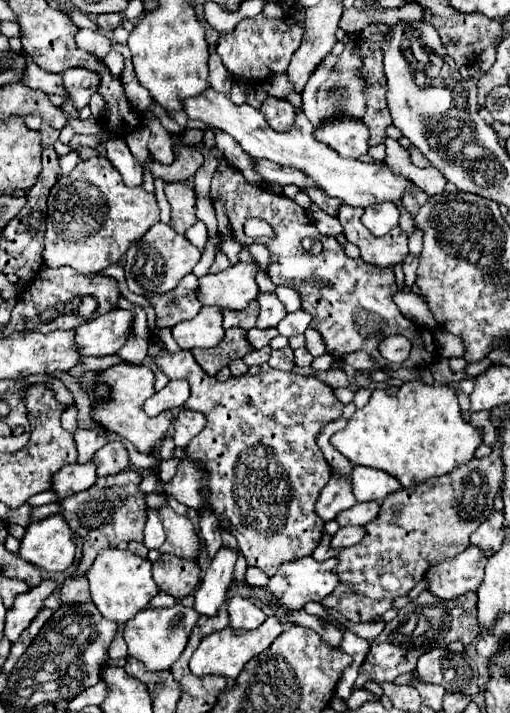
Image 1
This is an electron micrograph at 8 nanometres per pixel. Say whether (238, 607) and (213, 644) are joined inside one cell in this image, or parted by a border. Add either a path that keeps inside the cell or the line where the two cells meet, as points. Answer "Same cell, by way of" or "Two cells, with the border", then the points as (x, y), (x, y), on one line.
Two cells, with the border (229, 625), (230, 627), (239, 630), (255, 630), (255, 628), (259, 628), (259, 626), (261, 626), (261, 624), (263, 624), (263, 622), (268, 617)

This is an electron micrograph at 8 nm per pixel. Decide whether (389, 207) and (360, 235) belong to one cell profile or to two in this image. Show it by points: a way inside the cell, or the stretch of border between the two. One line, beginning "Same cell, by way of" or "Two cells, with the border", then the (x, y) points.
Two cells, with the border (364, 209), (361, 220), (373, 236), (385, 236), (395, 226), (399, 225)

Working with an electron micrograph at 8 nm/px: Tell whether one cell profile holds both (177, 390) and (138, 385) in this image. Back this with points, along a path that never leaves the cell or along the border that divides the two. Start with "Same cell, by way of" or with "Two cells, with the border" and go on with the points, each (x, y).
Two cells, with the border (156, 391), (155, 395), (151, 396), (143, 405), (145, 414), (155, 417), (163, 412), (171, 411)

